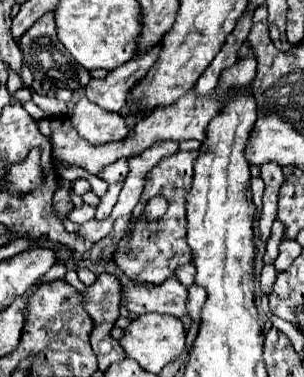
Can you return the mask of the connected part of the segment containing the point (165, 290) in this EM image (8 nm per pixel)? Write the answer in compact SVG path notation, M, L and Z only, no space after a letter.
M176 277L166 279L162 285L122 287L122 305L136 317L148 311L186 317L186 297L188 289Z

